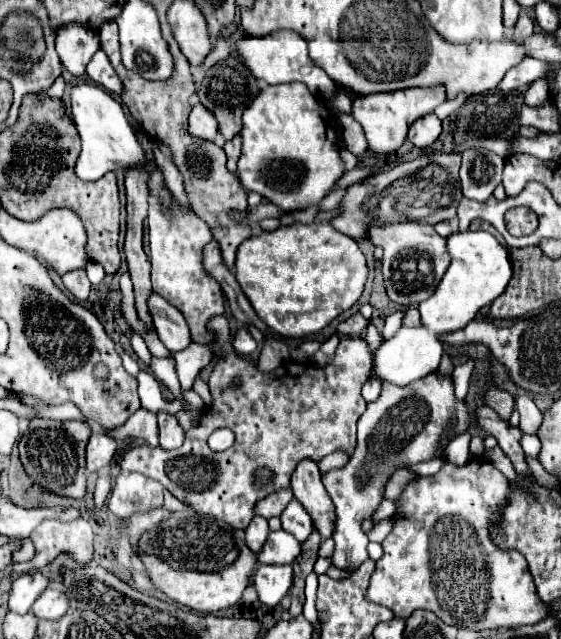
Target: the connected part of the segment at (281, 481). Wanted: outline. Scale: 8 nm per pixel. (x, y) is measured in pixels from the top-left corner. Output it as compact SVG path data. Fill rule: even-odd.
M224 315L208 321L208 327L214 331L216 341L226 353L226 357L214 367L208 383L214 395L214 415L204 415L196 427L188 429L186 441L180 449L164 451L148 445L132 447L122 457L120 467L122 471L136 471L160 481L176 499L192 505L198 513L214 515L216 519L230 523L234 529L246 529L254 517L254 503L272 491L288 487L290 475L302 459L320 461L336 449L344 449L352 455L356 447L356 421L366 409L360 387L372 377L374 353L366 339L342 337L334 361L326 367L288 361L272 373L260 373L256 363L244 361L230 347L230 329ZM234 377L242 379L238 389L230 387ZM218 427L232 427L236 435L236 443L222 453L210 451L206 443L208 435ZM258 469L270 469L272 481L258 485Z

